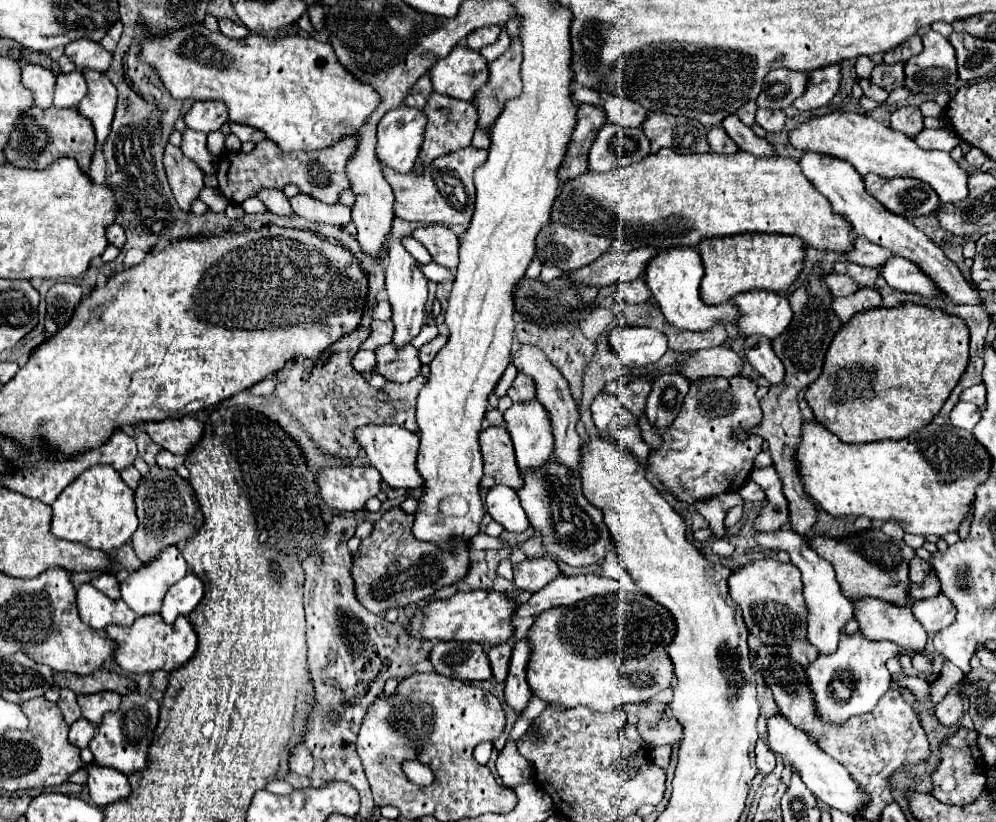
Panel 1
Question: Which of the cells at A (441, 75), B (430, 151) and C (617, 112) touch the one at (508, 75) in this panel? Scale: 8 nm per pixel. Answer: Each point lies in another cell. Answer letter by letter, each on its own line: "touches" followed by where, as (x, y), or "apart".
A: touches (483, 83)
B: touches (476, 113)
C: apart

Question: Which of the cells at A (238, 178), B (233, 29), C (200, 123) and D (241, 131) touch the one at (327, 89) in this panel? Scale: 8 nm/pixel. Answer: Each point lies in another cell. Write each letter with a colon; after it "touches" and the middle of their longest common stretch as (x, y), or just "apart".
A: touches (310, 150)
B: touches (231, 37)
C: touches (217, 99)
D: touches (249, 126)

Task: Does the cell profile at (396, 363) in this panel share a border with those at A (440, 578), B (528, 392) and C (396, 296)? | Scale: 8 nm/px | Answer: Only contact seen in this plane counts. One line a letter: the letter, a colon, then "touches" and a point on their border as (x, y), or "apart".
A: apart
B: apart
C: touches (400, 345)

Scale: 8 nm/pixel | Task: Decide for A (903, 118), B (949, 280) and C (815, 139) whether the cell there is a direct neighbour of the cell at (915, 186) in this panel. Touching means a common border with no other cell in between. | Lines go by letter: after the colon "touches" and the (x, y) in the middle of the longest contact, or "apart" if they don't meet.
A: apart
B: touches (881, 201)
C: touches (908, 177)

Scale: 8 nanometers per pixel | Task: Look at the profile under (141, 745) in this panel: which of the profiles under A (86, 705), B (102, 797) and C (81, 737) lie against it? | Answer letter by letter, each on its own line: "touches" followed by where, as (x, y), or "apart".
A: touches (111, 712)
B: touches (111, 768)
C: touches (93, 737)

